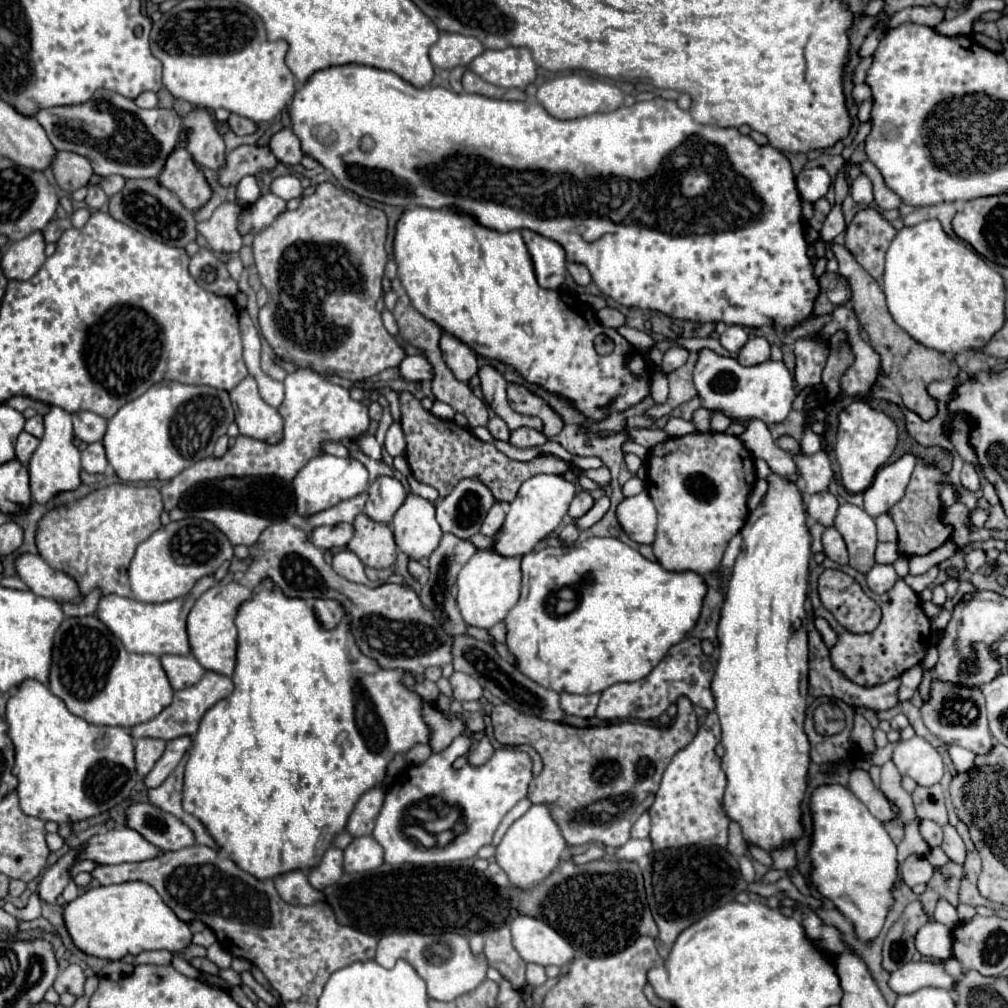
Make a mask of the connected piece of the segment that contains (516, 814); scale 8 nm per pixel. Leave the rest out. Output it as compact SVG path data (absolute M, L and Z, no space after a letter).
M522 799L514 809L510 809L510 811L508 811L508 815L502 819L500 827L498 827L498 829L496 829L496 833L494 833L494 841L492 841L492 845L498 845L498 843L500 843L500 839L504 837L504 833L508 831L508 827L510 827L516 819L520 819L528 809L530 809L530 801L528 801L528 799Z

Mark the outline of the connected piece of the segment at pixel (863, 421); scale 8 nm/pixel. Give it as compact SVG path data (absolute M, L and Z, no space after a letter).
M852 403L840 413L838 425L838 441L836 441L836 459L840 465L840 477L850 493L862 493L874 479L876 471L886 465L888 457L896 447L896 423L884 415L874 411L864 403Z

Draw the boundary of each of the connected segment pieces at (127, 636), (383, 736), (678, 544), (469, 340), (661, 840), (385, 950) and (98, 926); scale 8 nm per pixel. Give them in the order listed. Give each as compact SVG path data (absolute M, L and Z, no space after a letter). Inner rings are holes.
M202 577L194 587L192 587L192 595L186 597L178 597L174 601L166 601L166 603L140 603L128 597L120 597L120 595L108 595L104 599L100 599L98 605L98 617L100 621L104 621L104 625L108 625L108 629L124 643L124 647L130 653L150 653L150 655L190 655L190 641L188 641L188 631L186 631L186 617L190 613L190 609L194 607L196 599L208 591L214 585L214 577Z
M264 581L260 585L260 591L246 603L240 605L236 615L236 627L238 627L238 655L236 655L236 669L232 675L234 681L234 693L226 699L218 701L208 713L202 717L198 733L194 737L194 743L188 753L188 763L184 771L184 799L182 805L188 813L198 817L202 825L208 829L208 833L214 837L220 849L228 853L228 857L246 873L254 875L260 881L274 879L280 873L290 871L310 871L320 863L320 857L324 851L332 845L332 839L344 831L348 817L368 789L382 783L386 765L396 753L406 753L416 743L428 741L428 727L424 725L422 713L420 713L420 695L412 693L402 687L400 677L404 671L384 671L376 665L376 661L368 661L358 649L352 637L348 637L348 617L342 619L342 623L332 629L320 629L318 621L314 619L312 609L306 601L284 597L270 581ZM328 827L328 833L322 831Z
M694 433L656 445L646 467L646 491L658 511L658 531L652 543L658 563L674 573L714 573L720 567L728 541L748 517L746 499L756 483L752 453L738 437Z
M416 207L416 209L406 209L396 225L396 237L394 237L394 261L398 263L398 277L412 301L412 305L430 321L434 321L442 331L450 333L452 337L456 337L458 341L466 343L474 353L488 357L488 359L496 359L502 361L506 365L510 365L518 375L522 375L528 383L536 383L542 389L550 391L550 393L558 393L560 397L572 401L572 405L586 417L592 421L602 421L610 411L626 411L630 407L634 407L636 403L640 403L642 399L646 399L650 395L650 385L652 385L652 377L650 377L650 369L646 369L640 375L634 375L628 369L628 361L632 359L632 345L616 331L616 329L608 329L604 325L598 323L594 309L588 307L584 301L578 299L578 295L568 293L568 291L556 291L556 289L544 289L536 283L536 275L534 275L534 267L532 267L532 259L530 253L522 241L520 231L508 231L508 233L498 233L492 229L486 229L482 225L478 225L472 217L468 215L460 215L454 209L424 209L424 207ZM604 333L614 341L614 351L610 355L598 355L594 349L594 339Z
M710 711L704 725L690 741L690 745L686 745L672 757L670 765L664 771L656 799L648 811L652 817L650 839L654 851L688 845L726 847L730 819L722 805L726 775L720 769L720 759L714 753L714 747L718 743L720 743L720 721L718 715Z
M390 933L384 935L378 943L374 961L382 967L390 969L398 959L404 959L410 963L416 973L426 981L428 997L436 1001L452 1001L472 989L476 989L484 977L488 963L484 955L476 957L470 951L470 945L464 937L456 933L444 933L444 935L418 935L418 933Z
M128 881L128 883L94 887L84 891L74 901L66 903L64 923L74 945L80 951L98 959L108 959L108 961L118 961L126 955L138 955L142 951L154 951L154 949L168 949L172 953L180 953L184 947L190 945L190 939L192 939L192 931L188 929L188 923L180 921L172 913L172 909L168 909L168 905L160 901L160 895L148 883L142 883L142 881Z

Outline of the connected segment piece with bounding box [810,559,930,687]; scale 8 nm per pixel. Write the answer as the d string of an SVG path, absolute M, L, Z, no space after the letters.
M826 559L822 565L816 565L812 569L812 589L810 589L810 601L814 605L814 615L816 617L824 617L830 627L838 633L838 643L830 649L830 659L832 659L832 667L836 671L840 671L846 679L850 679L852 683L856 685L862 685L862 687L874 687L874 685L880 685L880 683L886 683L894 677L900 677L906 669L910 669L912 665L920 663L926 655L926 649L930 647L930 619L924 615L922 611L922 603L920 603L920 597L916 595L916 591L906 585L902 579L896 581L896 585L884 593L884 595L878 595L878 593L870 593L870 597L880 605L882 609L882 619L878 623L878 627L872 631L872 633L852 633L848 629L844 629L832 613L828 613L818 595L816 595L816 575L824 571L824 567L832 567L832 569L840 569L844 573L848 573L850 577L854 577L864 589L868 589L866 585L866 577L862 573L858 573L856 569L852 569L850 565L836 565L834 561Z

